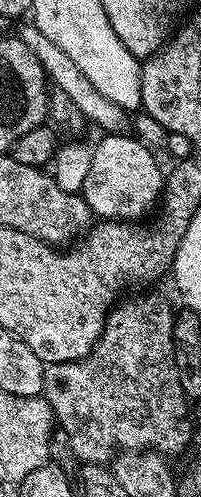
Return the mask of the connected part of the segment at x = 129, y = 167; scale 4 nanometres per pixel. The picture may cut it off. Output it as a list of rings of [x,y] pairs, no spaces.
[[[122,131],[107,132],[99,139],[98,146],[93,146],[80,196],[95,218],[137,222],[159,204],[164,188],[164,169],[162,173],[150,145],[137,136],[125,137],[124,134]]]

